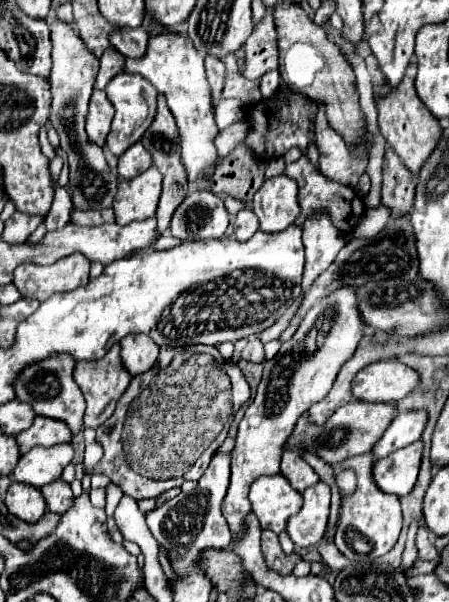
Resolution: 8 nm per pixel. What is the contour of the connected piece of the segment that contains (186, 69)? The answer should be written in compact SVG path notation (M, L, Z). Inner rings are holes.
M159 33L149 37L147 51L141 59L125 59L125 73L143 75L157 93L165 95L167 105L177 121L181 133L181 149L183 149L183 165L187 169L189 179L195 179L203 171L213 171L217 165L217 153L213 139L217 135L217 125L213 121L213 103L209 93L209 83L205 77L203 55L193 47L185 33Z

